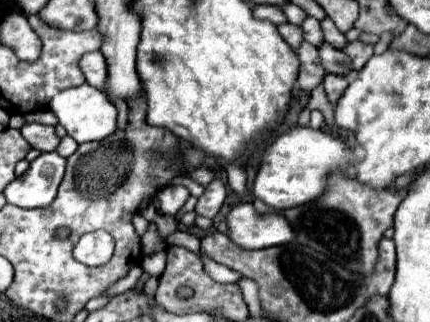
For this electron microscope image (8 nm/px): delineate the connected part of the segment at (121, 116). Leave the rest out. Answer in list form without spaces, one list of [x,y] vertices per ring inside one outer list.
[[[111,99],[111,102],[116,106],[118,111],[117,125],[118,128],[124,130],[127,125],[128,106],[122,99]]]

